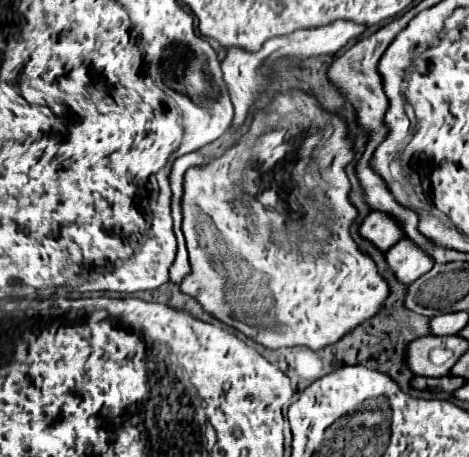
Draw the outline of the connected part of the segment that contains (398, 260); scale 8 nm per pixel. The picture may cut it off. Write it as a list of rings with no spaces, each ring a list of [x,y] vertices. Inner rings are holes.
[[[403,237],[387,251],[387,265],[399,281],[411,283],[425,275],[433,267],[433,261],[409,237]]]

